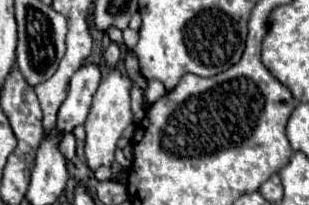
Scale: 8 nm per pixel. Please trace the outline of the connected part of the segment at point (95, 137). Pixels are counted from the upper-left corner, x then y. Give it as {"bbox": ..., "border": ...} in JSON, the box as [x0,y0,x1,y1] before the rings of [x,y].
{"bbox":[85,70,133,170],"border":[[[111,70],[99,84],[95,96],[93,96],[93,106],[89,112],[89,118],[85,122],[85,156],[87,164],[91,170],[99,166],[111,166],[115,160],[115,148],[117,140],[123,136],[123,130],[133,122],[131,120],[131,86],[133,82],[129,80],[127,74],[119,70]]]}

